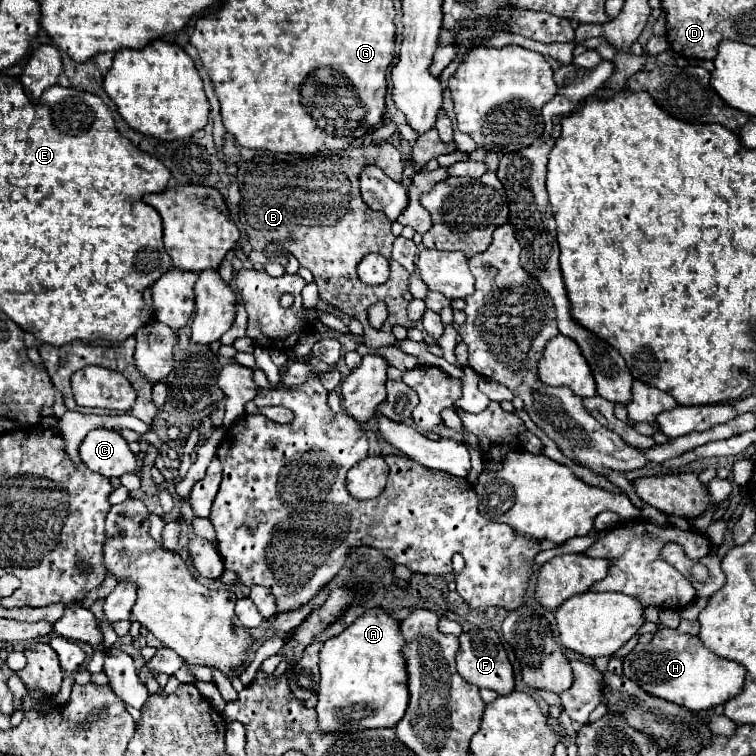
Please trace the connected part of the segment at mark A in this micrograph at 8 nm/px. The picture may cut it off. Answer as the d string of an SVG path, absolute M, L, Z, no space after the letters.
M368 610L342 634L328 638L320 650L320 688L318 688L318 730L328 732L348 732L348 730L372 730L372 728L392 728L402 720L408 706L406 690L406 666L402 658L402 634L398 622L390 618L384 610Z

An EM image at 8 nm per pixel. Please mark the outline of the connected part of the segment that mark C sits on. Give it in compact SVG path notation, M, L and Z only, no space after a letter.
M94 428L80 444L82 462L106 478L122 476L124 472L138 472L138 458L128 448L128 442L116 430Z

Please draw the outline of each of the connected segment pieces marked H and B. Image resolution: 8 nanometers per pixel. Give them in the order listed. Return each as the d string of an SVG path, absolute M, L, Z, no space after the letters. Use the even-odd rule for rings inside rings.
M670 628L656 630L654 638L646 644L638 642L622 662L624 676L638 682L638 686L642 686L646 692L698 712L710 710L736 696L742 690L746 676L746 670L740 664L724 660L706 650L700 638L680 634L678 630Z
M378 144L378 146L350 146L344 150L320 150L316 154L278 154L278 152L268 152L268 150L256 150L256 154L242 154L242 158L246 162L240 164L238 168L238 184L240 184L240 208L242 208L242 226L246 232L248 242L252 244L252 252L250 252L250 262L254 266L262 266L264 262L280 262L282 266L288 264L286 256L266 256L264 254L264 246L266 242L276 242L280 244L284 250L288 250L290 254L296 256L296 260L300 262L300 266L308 268L314 274L314 282L318 284L320 290L320 298L336 308L340 308L346 314L356 316L362 326L364 326L364 336L366 336L366 344L372 348L378 346L386 346L386 344L394 344L394 334L392 334L392 326L400 324L400 326L410 326L408 316L406 316L406 306L408 300L404 300L404 292L408 292L408 278L410 272L394 262L390 258L392 252L392 244L394 244L394 234L390 232L390 220L386 218L386 214L378 214L374 210L370 210L360 194L360 174L364 170L364 166L380 166L385 174L396 182L402 180L402 154L392 146L392 144ZM370 254L382 254L384 258L390 260L390 278L388 282L380 284L380 286L368 286L364 284L358 274L356 274L356 266L360 264L360 260ZM376 302L384 302L388 306L388 318L382 324L380 330L372 328L368 322L368 308Z

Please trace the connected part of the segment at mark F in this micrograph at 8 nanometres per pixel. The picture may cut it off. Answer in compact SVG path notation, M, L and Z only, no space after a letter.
M478 628L478 630L468 630L460 634L460 650L456 654L456 666L458 666L458 674L478 686L478 688L490 688L498 694L510 694L514 690L514 672L512 672L512 664L508 662L506 650L498 638L498 634L494 630L486 630L486 628Z

